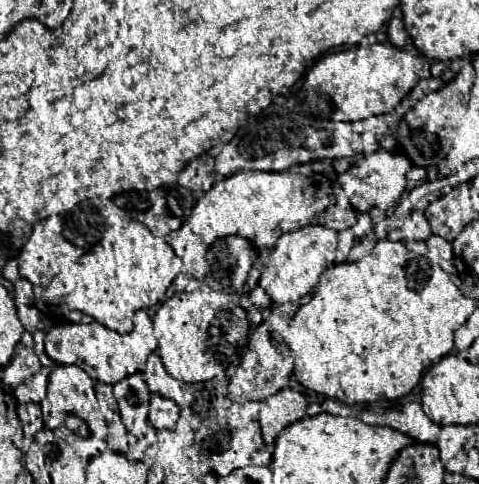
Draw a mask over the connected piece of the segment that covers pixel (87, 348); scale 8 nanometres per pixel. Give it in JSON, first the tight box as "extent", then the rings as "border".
{"extent":[46,311,156,385],"border":[[[144,311],[136,313],[136,321],[130,333],[116,333],[104,325],[92,323],[64,323],[46,331],[46,355],[56,365],[78,365],[88,373],[92,381],[114,385],[132,373],[142,371],[144,361],[150,351],[156,349],[156,337],[152,331],[152,321]]]}

